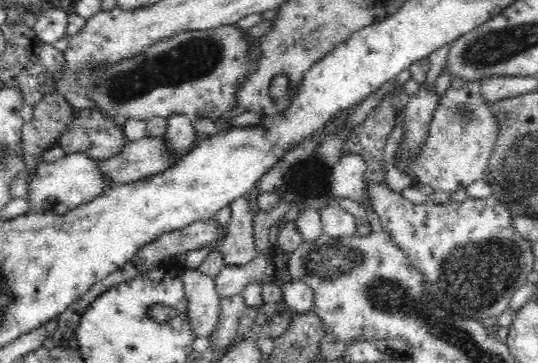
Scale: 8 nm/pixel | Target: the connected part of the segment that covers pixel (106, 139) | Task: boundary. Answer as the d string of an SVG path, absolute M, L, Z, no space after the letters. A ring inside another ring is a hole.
M80 109L56 144L64 149L66 155L82 152L101 162L116 156L127 141L118 120L104 116L97 109Z

